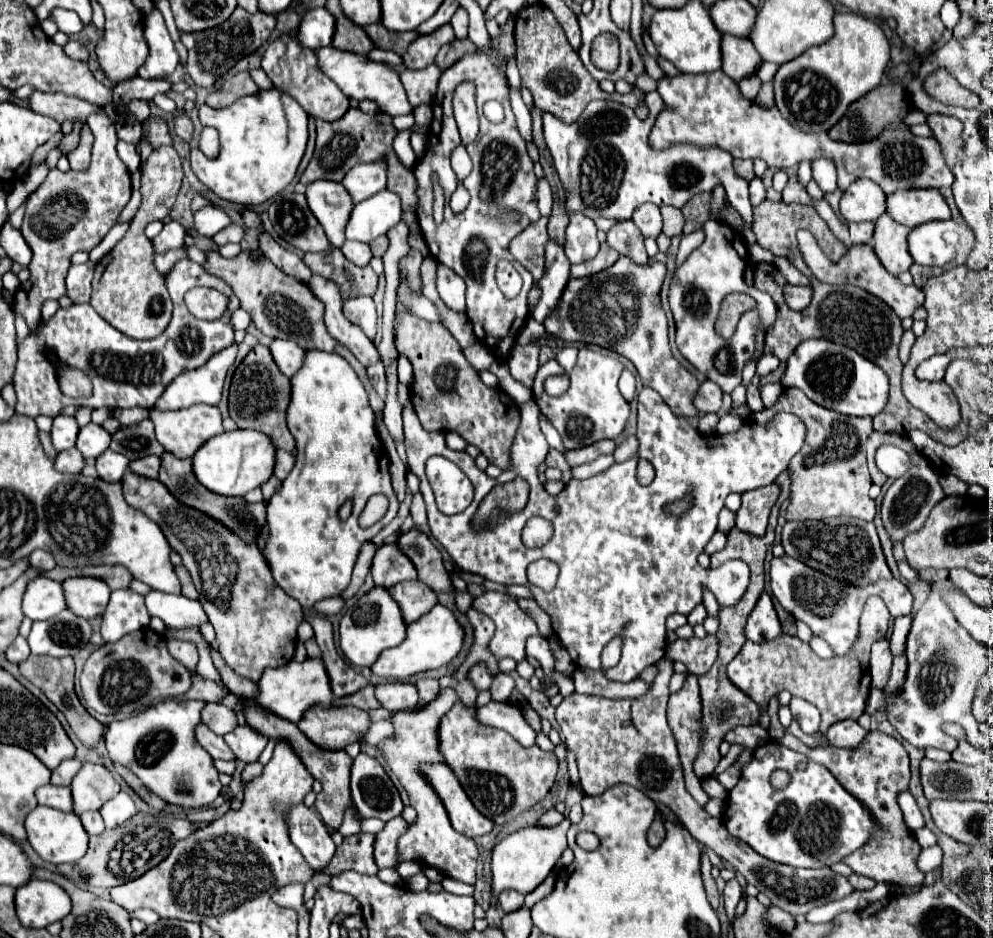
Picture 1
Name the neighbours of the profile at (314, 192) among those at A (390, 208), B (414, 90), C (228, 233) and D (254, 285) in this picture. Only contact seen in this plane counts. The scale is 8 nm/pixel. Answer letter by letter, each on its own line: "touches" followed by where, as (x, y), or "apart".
A: touches (347, 222)
B: apart
C: apart
D: apart

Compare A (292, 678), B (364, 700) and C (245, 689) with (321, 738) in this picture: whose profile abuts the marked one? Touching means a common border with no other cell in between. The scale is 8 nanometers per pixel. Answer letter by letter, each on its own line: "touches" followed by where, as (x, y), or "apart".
A: touches (310, 708)
B: touches (350, 705)
C: apart

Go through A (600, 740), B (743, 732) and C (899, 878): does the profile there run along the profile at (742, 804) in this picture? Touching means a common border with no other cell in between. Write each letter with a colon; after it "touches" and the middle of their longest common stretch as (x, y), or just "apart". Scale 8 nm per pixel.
A: touches (763, 855)
B: touches (761, 745)
C: touches (854, 797)

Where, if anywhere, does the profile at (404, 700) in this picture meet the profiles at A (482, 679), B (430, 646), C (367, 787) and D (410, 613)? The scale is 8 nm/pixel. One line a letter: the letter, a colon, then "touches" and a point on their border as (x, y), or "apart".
A: apart
B: touches (397, 679)
C: apart
D: apart

